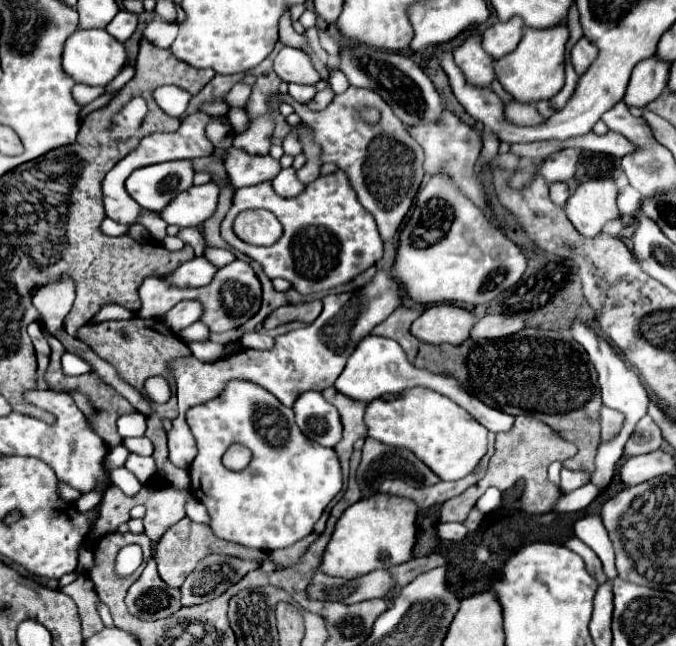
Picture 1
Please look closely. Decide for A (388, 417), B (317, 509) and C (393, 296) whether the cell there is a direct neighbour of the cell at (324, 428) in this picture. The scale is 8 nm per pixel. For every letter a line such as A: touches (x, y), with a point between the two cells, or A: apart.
A: apart
B: touches (306, 435)
C: touches (302, 393)

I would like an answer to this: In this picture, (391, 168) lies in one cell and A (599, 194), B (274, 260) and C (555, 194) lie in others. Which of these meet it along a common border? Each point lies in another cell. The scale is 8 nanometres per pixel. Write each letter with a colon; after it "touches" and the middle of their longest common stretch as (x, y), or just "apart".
A: apart
B: touches (361, 203)
C: apart

